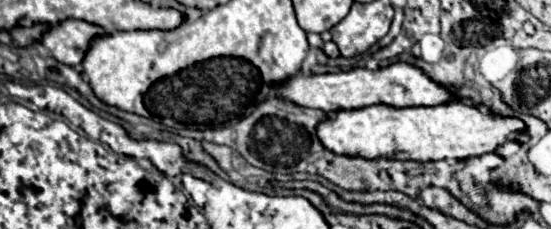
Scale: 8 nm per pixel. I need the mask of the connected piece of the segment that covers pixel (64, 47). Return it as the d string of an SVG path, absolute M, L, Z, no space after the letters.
M66 19L52 25L42 35L42 45L52 53L52 57L66 65L80 65L92 37L102 35L104 29L80 19Z

